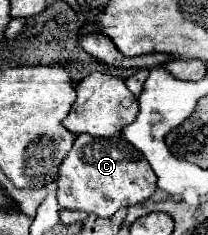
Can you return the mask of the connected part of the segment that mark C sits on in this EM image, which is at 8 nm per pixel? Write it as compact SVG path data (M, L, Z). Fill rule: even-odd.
M78 135L58 171L58 203L68 211L86 211L98 217L112 217L120 207L144 203L156 189L156 175L146 157L122 135L92 137Z

